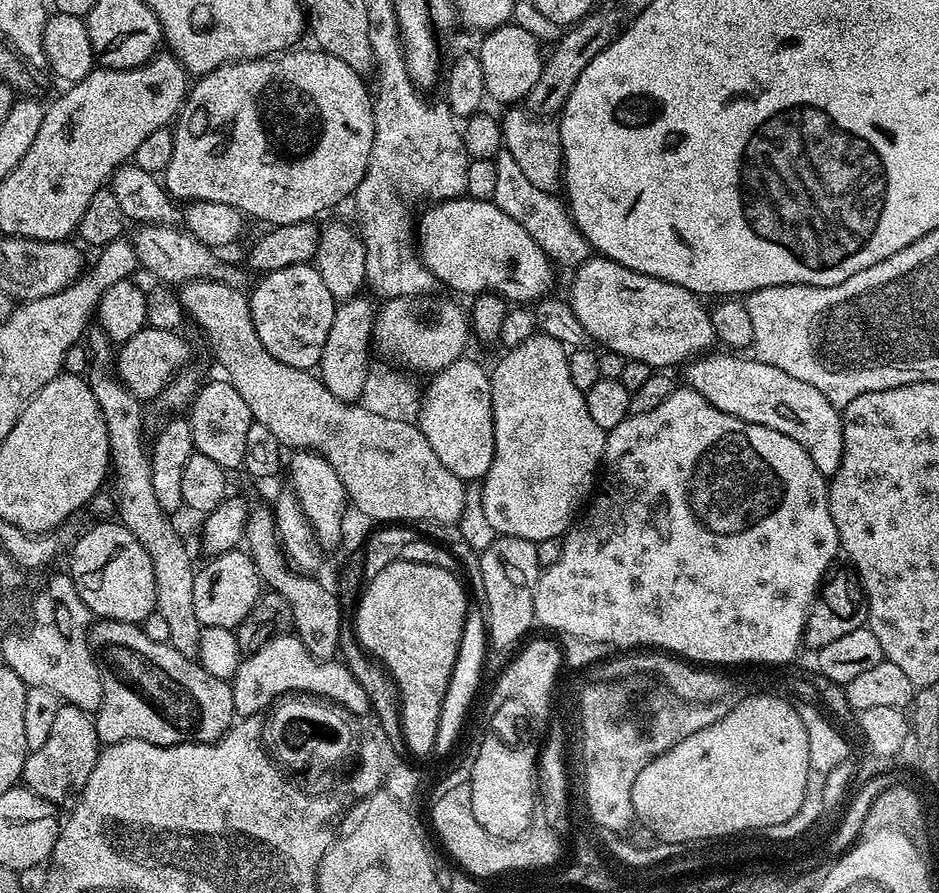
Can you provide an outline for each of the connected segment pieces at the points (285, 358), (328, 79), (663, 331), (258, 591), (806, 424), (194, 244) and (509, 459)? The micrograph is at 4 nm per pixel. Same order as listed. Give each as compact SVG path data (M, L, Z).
M311 263L279 268L261 275L259 280L256 289L250 292L248 305L262 346L266 346L278 362L286 362L286 366L315 369L322 358L322 346L326 346L326 334L330 334L330 322L334 322L338 301L326 290Z
M289 50L275 58L262 60L242 60L234 64L224 64L215 68L208 75L199 77L191 85L190 91L182 105L178 123L174 128L174 154L170 154L168 169L162 173L162 183L169 196L177 201L209 200L222 202L237 208L245 217L257 216L265 220L265 225L293 224L303 220L315 221L319 212L335 206L339 200L353 195L356 187L368 169L368 160L372 157L372 139L374 138L374 114L372 113L373 93L364 85L365 77L356 72L342 58L334 58L329 52L311 50L312 52L296 52Z
M599 254L586 259L575 269L574 275L576 277L572 280L570 303L578 322L582 322L582 326L593 341L597 340L598 343L604 344L600 346L609 352L622 354L625 360L646 362L653 370L672 370L679 360L687 361L697 354L707 353L717 343L709 309L707 307L704 309L700 305L703 303L696 293L674 282L666 282L635 272Z
M240 551L215 553L209 559L212 561L195 573L194 609L201 626L222 626L235 630L242 618L254 610L254 602L258 602L262 594L261 576L252 556L247 551Z
M719 351L701 355L687 365L687 387L734 418L778 430L778 434L794 438L794 442L810 454L821 474L826 478L833 476L842 462L844 449L844 422L838 409L821 392L814 390L814 386L798 382L798 378L790 378L790 374L762 363L759 358L743 360L740 357L743 355Z
M139 225L137 227L138 234L133 235L132 241L135 246L135 254L137 263L143 266L154 276L157 281L165 283L169 286L179 286L183 283L188 283L191 280L216 280L223 284L232 287L239 287L241 285L242 274L238 267L222 262L219 256L213 249L206 247L205 244L197 240L191 233L182 231L177 227L171 225Z
M533 334L518 347L509 348L503 354L505 356L497 362L496 369L490 372L494 458L480 489L484 522L492 527L493 533L501 536L517 536L533 542L555 536L563 537L582 505L593 495L598 469L604 459L606 432L594 423L594 418L590 418L584 393L570 379L565 345L549 336Z

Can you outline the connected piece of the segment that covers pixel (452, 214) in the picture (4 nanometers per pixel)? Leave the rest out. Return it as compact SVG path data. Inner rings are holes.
M461 198L428 206L420 220L418 216L418 255L443 287L456 292L496 293L520 306L551 293L553 262L492 200Z

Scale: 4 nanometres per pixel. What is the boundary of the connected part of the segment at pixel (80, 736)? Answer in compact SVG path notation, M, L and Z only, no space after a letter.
M61 703L46 742L39 750L29 752L24 761L23 787L54 805L71 805L83 792L101 751L95 719L78 706Z

